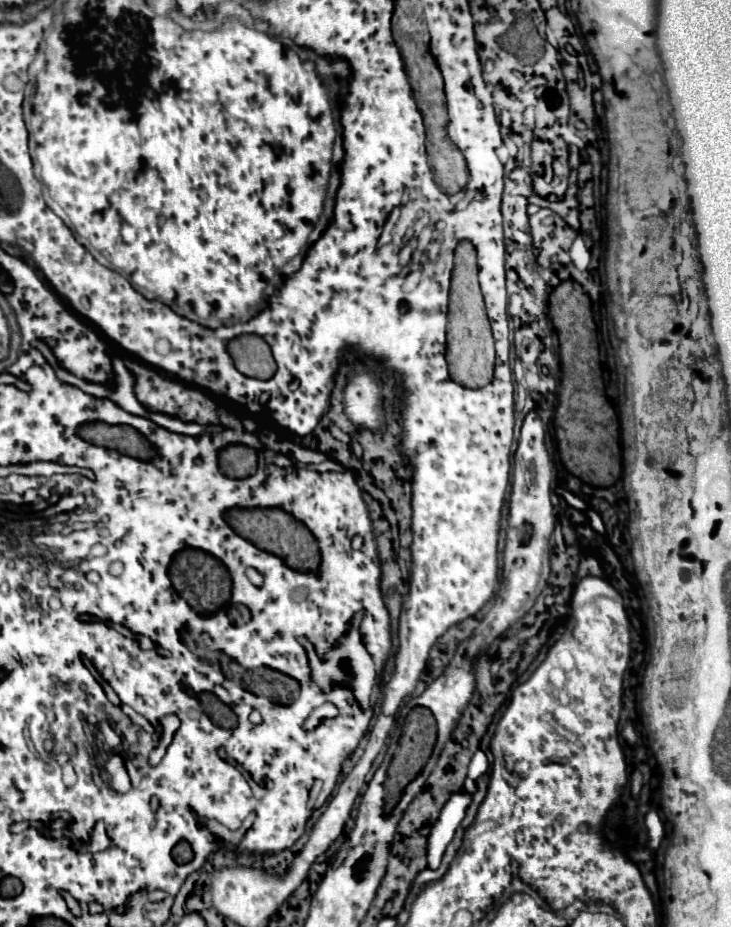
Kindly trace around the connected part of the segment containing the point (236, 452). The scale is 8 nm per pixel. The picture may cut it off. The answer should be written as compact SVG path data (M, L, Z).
M228 445L220 451L220 471L232 479L246 479L258 469L258 455L248 445Z

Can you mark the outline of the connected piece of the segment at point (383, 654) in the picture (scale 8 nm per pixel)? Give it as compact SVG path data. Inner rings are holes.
M376 589L376 591L380 591L380 593L378 595L364 595L366 601L362 603L360 611L363 610L365 613L360 633L364 647L368 647L368 653L374 659L374 663L378 665L378 669L382 669L391 652L392 638L389 612L381 590Z

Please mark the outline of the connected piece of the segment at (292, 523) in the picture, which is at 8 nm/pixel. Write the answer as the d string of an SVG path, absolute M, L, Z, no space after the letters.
M232 509L228 511L226 519L238 535L254 543L258 549L280 557L290 569L300 573L318 573L320 567L318 543L314 535L308 531L308 527L296 521L290 513L282 509Z

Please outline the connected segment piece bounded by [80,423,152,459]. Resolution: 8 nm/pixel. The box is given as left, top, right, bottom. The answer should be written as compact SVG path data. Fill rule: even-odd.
M92 423L84 425L80 431L80 437L102 447L116 449L120 453L126 453L130 457L140 457L140 459L150 459L152 451L148 443L136 433L136 429L128 425L106 425L106 423Z

